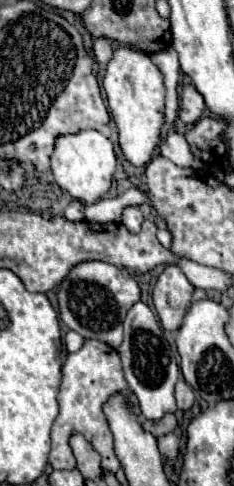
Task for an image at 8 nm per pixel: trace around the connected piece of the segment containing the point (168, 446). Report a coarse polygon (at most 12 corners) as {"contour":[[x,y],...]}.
{"contour":[[173,432],[159,438],[163,458],[173,464],[179,450],[179,436]]}

